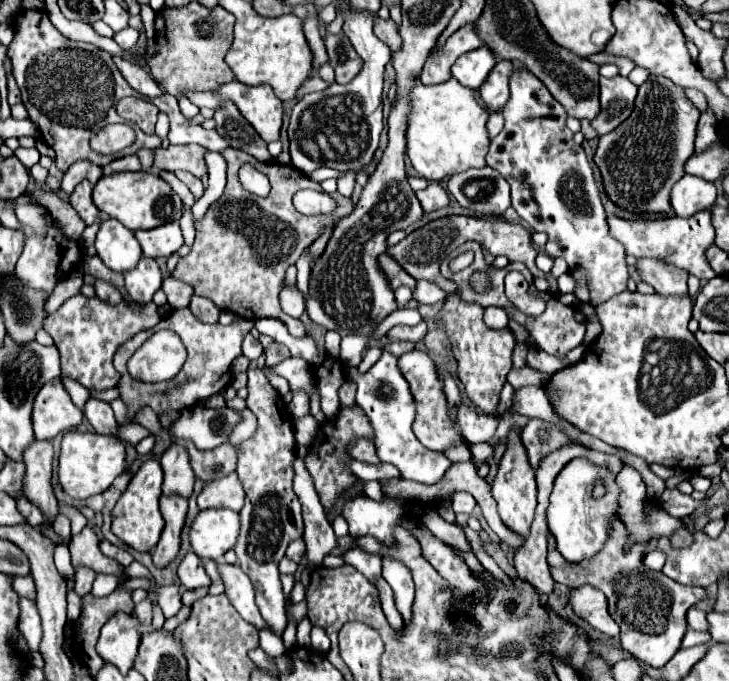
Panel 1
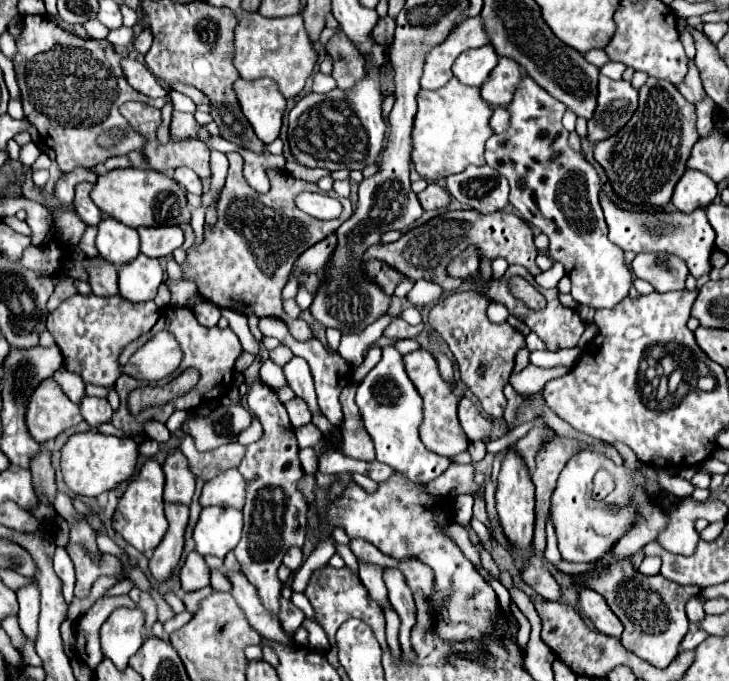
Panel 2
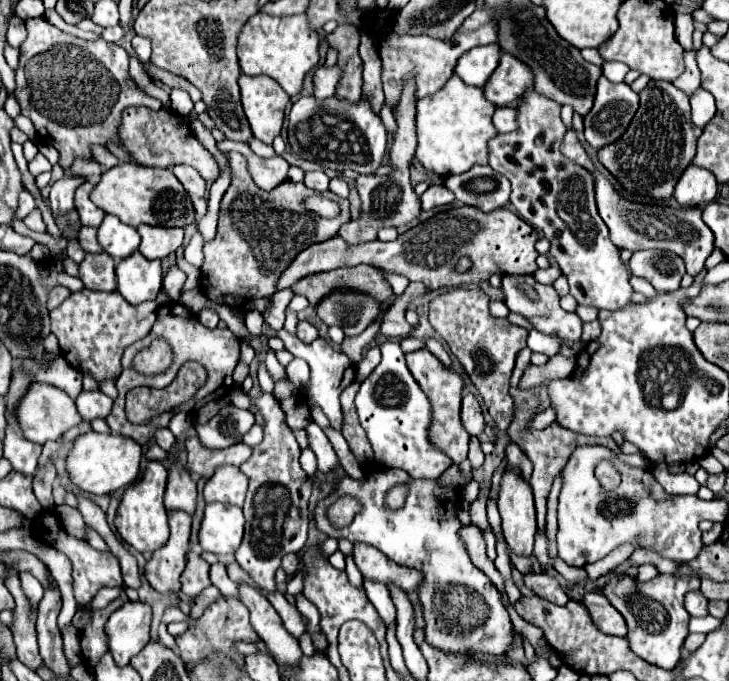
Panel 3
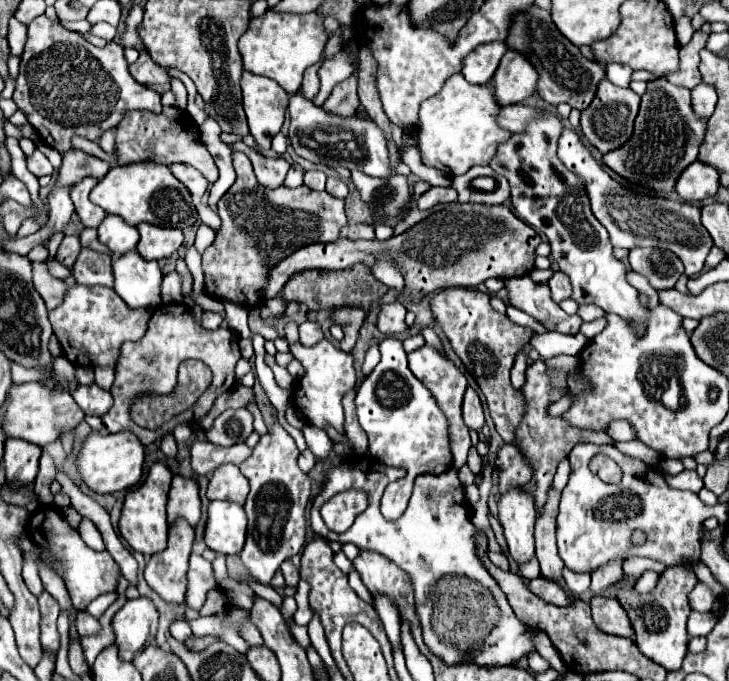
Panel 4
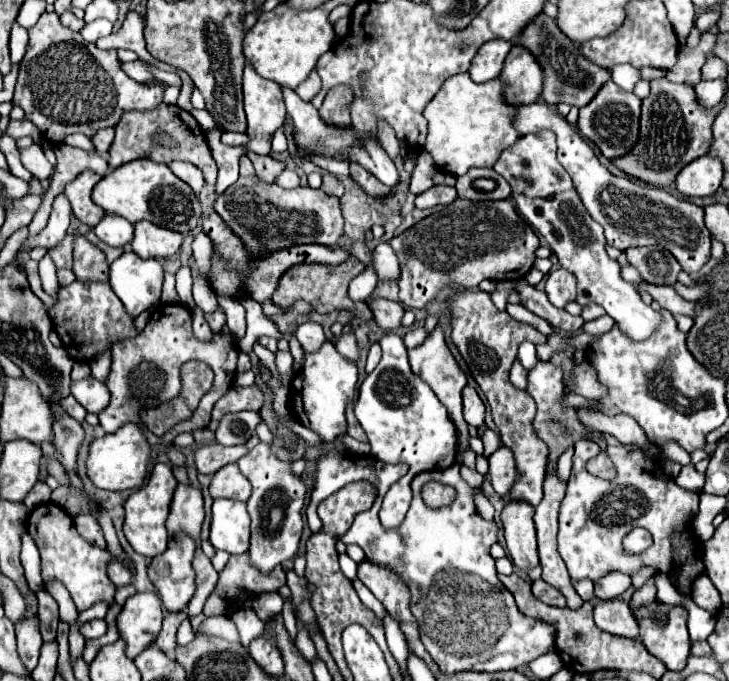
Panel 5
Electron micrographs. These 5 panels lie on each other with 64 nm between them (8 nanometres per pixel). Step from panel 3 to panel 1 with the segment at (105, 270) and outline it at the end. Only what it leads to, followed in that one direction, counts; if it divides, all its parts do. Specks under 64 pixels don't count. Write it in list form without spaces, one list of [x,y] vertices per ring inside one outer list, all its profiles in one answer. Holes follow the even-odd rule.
[[[96,278],[94,282],[94,290],[96,290],[96,296],[104,302],[110,302],[110,304],[118,304],[122,300],[122,294],[118,292],[118,288],[112,284],[112,282],[106,282],[102,278]]]

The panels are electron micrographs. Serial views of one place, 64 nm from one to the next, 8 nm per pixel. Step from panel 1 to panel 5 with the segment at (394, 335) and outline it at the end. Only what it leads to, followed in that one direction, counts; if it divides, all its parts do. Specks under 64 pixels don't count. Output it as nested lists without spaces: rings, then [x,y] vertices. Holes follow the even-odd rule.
[[[370,298],[366,304],[372,310],[374,320],[380,328],[394,330],[394,328],[400,326],[404,308],[398,302],[392,302],[392,300],[386,300],[386,298]]]

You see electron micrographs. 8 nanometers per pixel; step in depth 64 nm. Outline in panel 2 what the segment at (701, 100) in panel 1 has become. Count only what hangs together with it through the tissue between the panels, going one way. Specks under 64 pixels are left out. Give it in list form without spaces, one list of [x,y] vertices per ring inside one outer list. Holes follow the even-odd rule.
[[[694,62],[688,64],[688,74],[686,74],[686,78],[676,88],[678,88],[678,92],[688,102],[698,102],[698,100],[702,100],[706,96],[704,88],[702,88],[702,82],[700,82],[700,72],[698,72],[698,68],[696,68]]]

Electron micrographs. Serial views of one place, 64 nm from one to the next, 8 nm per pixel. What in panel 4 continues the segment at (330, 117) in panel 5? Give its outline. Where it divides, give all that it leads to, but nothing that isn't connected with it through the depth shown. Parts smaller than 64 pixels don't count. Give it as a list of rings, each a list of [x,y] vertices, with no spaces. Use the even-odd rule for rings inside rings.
[[[356,74],[348,80],[336,84],[336,88],[332,90],[332,94],[328,96],[328,100],[324,102],[322,108],[332,114],[352,116],[360,108],[360,100],[356,94]]]

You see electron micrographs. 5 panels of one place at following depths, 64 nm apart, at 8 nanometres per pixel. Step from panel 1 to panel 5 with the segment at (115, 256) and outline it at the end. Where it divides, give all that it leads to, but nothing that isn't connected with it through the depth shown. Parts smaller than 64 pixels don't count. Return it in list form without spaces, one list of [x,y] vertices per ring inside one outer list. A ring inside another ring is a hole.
[[[106,214],[94,228],[94,234],[110,246],[128,246],[134,238],[134,226],[116,214]]]

